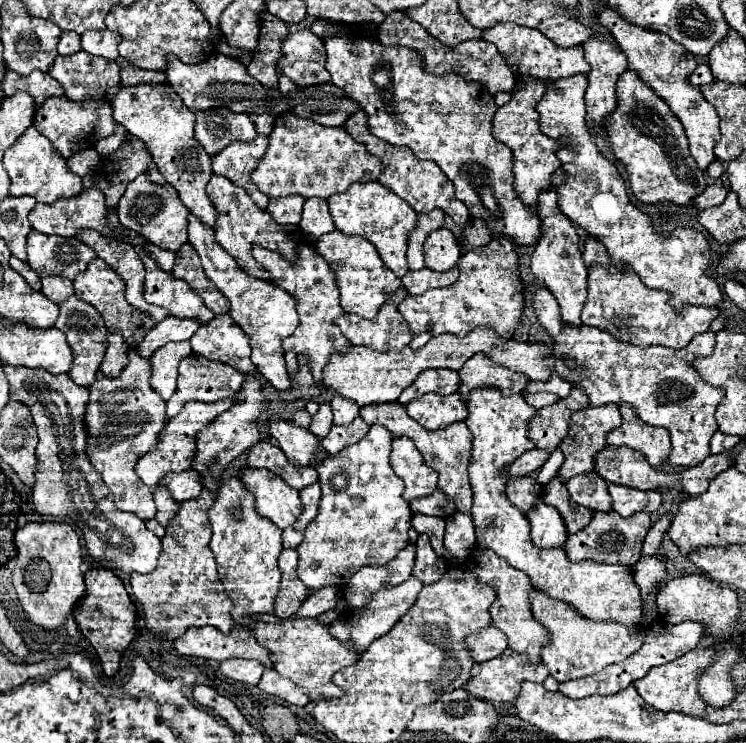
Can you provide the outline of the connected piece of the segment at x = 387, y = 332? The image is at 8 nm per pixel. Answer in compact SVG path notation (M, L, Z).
M405 289L395 292L373 320L365 320L355 314L345 314L337 318L337 326L355 346L367 346L379 352L403 350L411 342L411 334L401 314L397 312L397 306L407 294Z

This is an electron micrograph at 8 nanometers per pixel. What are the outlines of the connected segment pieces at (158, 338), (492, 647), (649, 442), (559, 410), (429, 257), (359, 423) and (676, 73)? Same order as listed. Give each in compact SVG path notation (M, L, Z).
M169 318L169 320L163 320L159 322L151 334L147 334L143 338L143 342L139 344L139 354L143 356L151 356L157 348L161 348L163 344L167 342L173 342L173 340L189 340L191 334L199 328L199 322L197 320L191 320L191 318Z
M495 626L477 630L469 638L465 638L465 644L469 646L475 662L485 662L485 660L497 658L509 648L505 634L501 630L497 630Z
M621 404L623 424L607 434L607 444L627 446L639 450L651 466L663 466L671 454L671 440L665 428L655 428L645 424L635 416L635 410L629 404Z
M581 388L571 390L567 398L561 398L557 404L541 408L533 422L529 424L529 438L537 448L557 448L559 442L569 432L571 414L589 406L587 394Z
M447 228L435 230L425 240L425 266L435 272L445 272L453 268L459 262L461 254L463 250L457 236Z
M355 418L351 424L347 426L331 426L329 434L321 440L321 446L327 454L337 454L339 450L347 448L349 444L359 442L369 430L369 424L363 418Z
M607 6L601 10L601 22L605 22L605 26L609 26L609 32L613 34L613 38L617 38L621 50L625 50L625 54L629 58L629 70L635 70L639 74L639 78L647 86L651 86L669 104L671 112L681 120L685 134L689 138L689 150L691 150L693 160L697 162L697 166L701 170L707 170L707 166L715 160L713 148L715 148L717 140L721 138L721 132L719 132L717 110L703 98L701 88L693 86L689 82L689 76L697 68L695 56L691 52L687 52L685 46L673 42L665 34L637 28L637 26L625 22L615 10L609 10Z

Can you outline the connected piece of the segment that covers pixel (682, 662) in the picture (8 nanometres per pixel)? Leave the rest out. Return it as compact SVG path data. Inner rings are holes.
M697 646L695 650L689 650L687 654L683 654L677 660L671 660L667 664L661 664L661 666L655 666L653 670L649 670L647 676L633 682L639 696L649 706L653 706L657 710L663 710L663 712L683 712L683 714L701 714L701 716L705 716L707 706L701 702L701 698L697 694L697 678L707 666L705 656L703 656L701 650L705 650L705 648Z

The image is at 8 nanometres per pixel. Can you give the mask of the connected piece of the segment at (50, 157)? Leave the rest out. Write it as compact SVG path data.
M29 126L15 140L15 144L5 150L3 166L11 178L11 190L9 190L11 196L27 194L27 196L37 198L37 202L53 204L57 198L73 198L83 190L81 176L69 170L67 160L57 154L53 144L41 132L37 132L35 126Z

